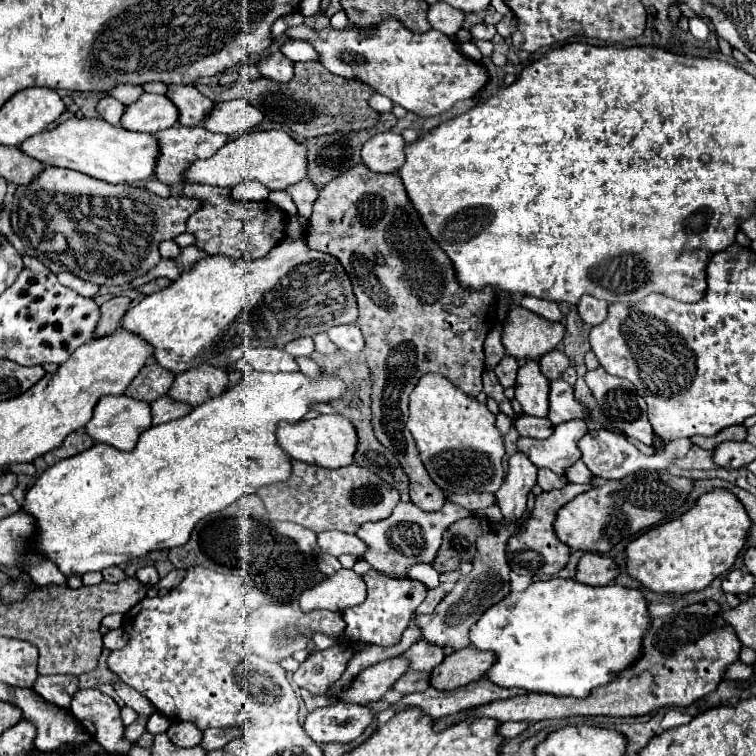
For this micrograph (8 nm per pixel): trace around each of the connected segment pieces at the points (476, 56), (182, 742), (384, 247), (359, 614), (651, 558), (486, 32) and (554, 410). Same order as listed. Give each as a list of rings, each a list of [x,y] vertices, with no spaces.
[[[470,41],[460,43],[460,51],[462,51],[462,55],[464,55],[464,57],[468,57],[468,59],[472,59],[472,61],[476,61],[476,63],[480,63],[480,59],[482,59],[482,55],[480,55],[478,47],[476,47],[474,43],[470,43]]]
[[[192,721],[172,723],[166,735],[178,747],[196,747],[202,741],[202,731]]]
[[[358,163],[354,165],[352,169],[340,173],[340,177],[332,179],[322,191],[320,191],[320,197],[318,201],[314,203],[314,211],[312,211],[312,229],[310,229],[310,243],[312,243],[312,249],[318,249],[318,251],[324,251],[324,253],[330,253],[334,255],[346,269],[352,285],[354,285],[354,293],[356,293],[356,299],[358,299],[358,311],[360,311],[360,317],[358,317],[358,327],[362,329],[362,335],[366,339],[366,347],[364,347],[364,357],[366,357],[366,363],[372,371],[372,377],[374,377],[374,391],[372,391],[372,411],[374,411],[374,433],[376,437],[386,445],[390,447],[394,453],[396,453],[396,459],[400,461],[400,465],[404,465],[404,471],[408,473],[410,477],[410,499],[414,505],[418,505],[420,509],[424,511],[438,511],[442,505],[444,505],[444,493],[440,491],[440,487],[434,485],[434,481],[428,477],[418,453],[416,453],[416,445],[414,445],[414,437],[410,435],[408,427],[406,427],[406,421],[408,421],[408,395],[410,391],[416,387],[418,379],[426,373],[440,373],[444,375],[448,381],[456,383],[464,393],[468,395],[478,395],[482,391],[482,373],[484,373],[484,339],[486,339],[486,333],[488,329],[496,323],[496,289],[492,285],[486,285],[484,289],[464,289],[456,277],[456,269],[452,267],[452,261],[448,259],[448,255],[440,249],[440,245],[430,237],[430,233],[426,231],[418,211],[412,207],[412,203],[408,201],[408,195],[404,191],[404,185],[402,185],[402,179],[398,175],[380,175],[380,173],[374,173],[370,171],[366,165]]]
[[[370,569],[364,575],[364,581],[368,587],[368,597],[364,603],[342,611],[346,629],[338,641],[342,645],[360,645],[360,643],[362,645],[378,645],[378,647],[398,645],[404,629],[410,623],[412,613],[426,599],[428,587],[414,579],[392,579],[388,575],[380,575],[374,569]]]
[[[716,487],[698,497],[692,509],[674,521],[652,527],[626,547],[626,569],[644,587],[656,593],[688,593],[706,589],[716,577],[730,571],[746,545],[752,519],[732,491]]]
[[[480,23],[480,25],[470,27],[470,33],[472,33],[472,39],[488,39],[490,41],[496,35],[496,27],[490,23]]]
[[[562,379],[550,381],[550,411],[548,411],[548,419],[552,421],[552,425],[560,425],[572,419],[582,419],[588,421],[588,407],[582,405],[576,395],[574,395],[574,387],[568,385]]]

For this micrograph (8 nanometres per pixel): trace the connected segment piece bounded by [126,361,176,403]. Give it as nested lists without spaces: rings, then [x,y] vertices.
[[[152,361],[128,385],[126,395],[134,397],[134,399],[140,399],[140,401],[144,399],[146,403],[152,403],[158,397],[168,393],[168,389],[174,383],[174,377],[176,377],[174,373],[170,373],[168,369],[164,369],[164,367],[160,367],[158,363]]]

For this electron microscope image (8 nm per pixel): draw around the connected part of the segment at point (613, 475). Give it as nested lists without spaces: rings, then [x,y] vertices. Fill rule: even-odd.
[[[590,431],[590,433],[586,433],[586,435],[580,439],[582,461],[584,461],[586,467],[588,467],[596,477],[600,477],[600,479],[620,479],[620,477],[632,475],[632,473],[640,470],[664,470],[671,463],[674,463],[676,459],[684,457],[684,455],[690,451],[690,447],[692,447],[692,441],[690,441],[688,437],[670,441],[670,443],[664,447],[664,451],[656,453],[653,447],[638,443],[636,439],[628,439],[628,441],[626,441],[622,435],[616,435],[616,433],[612,433],[612,431]],[[628,441],[630,441],[632,445],[630,445]],[[634,445],[636,445],[642,453],[651,456],[642,455]]]

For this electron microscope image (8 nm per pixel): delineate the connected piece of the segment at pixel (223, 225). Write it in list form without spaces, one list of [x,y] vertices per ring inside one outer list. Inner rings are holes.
[[[186,183],[178,197],[192,197],[198,199],[202,205],[194,211],[186,221],[186,231],[196,237],[196,247],[206,251],[208,255],[228,255],[234,259],[260,259],[264,257],[274,245],[278,245],[286,237],[288,227],[288,213],[272,205],[270,201],[238,201],[232,197],[230,189],[200,185],[200,183]]]

